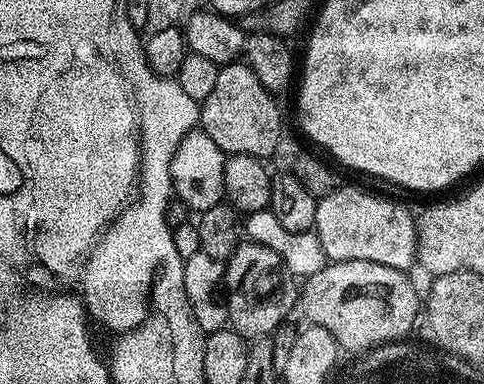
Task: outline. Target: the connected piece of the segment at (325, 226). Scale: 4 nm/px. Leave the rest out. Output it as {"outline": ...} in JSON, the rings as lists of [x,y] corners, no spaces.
{"outline":[[[341,184],[330,195],[317,200],[314,232],[329,262],[369,261],[408,271],[418,261],[414,213],[388,197],[375,197],[352,185]]]}

